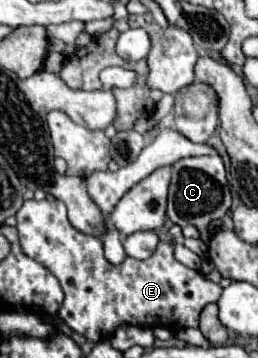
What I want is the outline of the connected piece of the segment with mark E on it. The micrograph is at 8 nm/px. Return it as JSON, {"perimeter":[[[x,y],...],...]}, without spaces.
{"perimeter":[[[30,199],[24,201],[20,211],[16,213],[18,219],[18,235],[20,235],[20,245],[22,251],[40,261],[62,285],[66,299],[62,303],[62,309],[58,311],[58,317],[74,329],[76,333],[84,335],[88,341],[104,341],[108,339],[120,325],[140,325],[140,327],[156,327],[156,325],[166,325],[174,329],[174,325],[198,325],[198,315],[204,309],[204,305],[218,301],[222,287],[206,281],[200,271],[194,271],[190,267],[184,267],[178,263],[172,255],[172,243],[158,243],[158,249],[144,261],[126,257],[120,265],[110,265],[104,257],[104,247],[100,237],[90,237],[86,233],[78,233],[66,217],[66,205],[58,199]]]}

